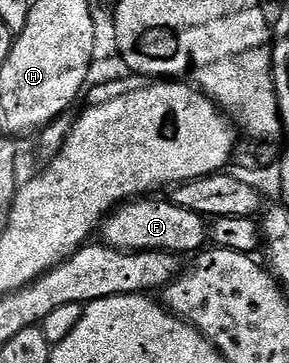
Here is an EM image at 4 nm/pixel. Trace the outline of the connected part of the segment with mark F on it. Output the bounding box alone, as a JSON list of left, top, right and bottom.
[100,195,207,255]

